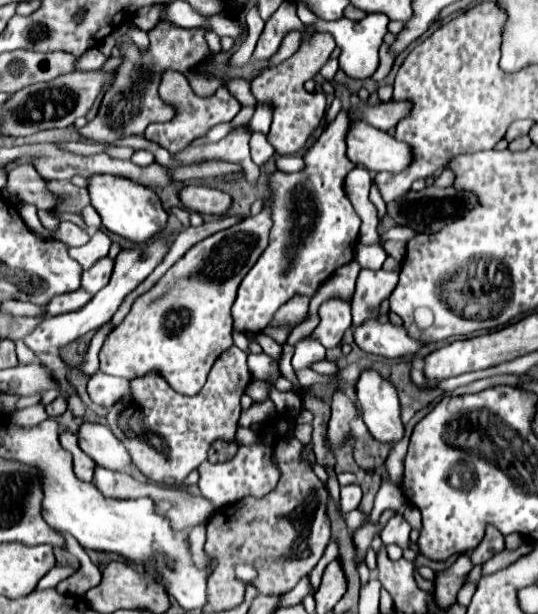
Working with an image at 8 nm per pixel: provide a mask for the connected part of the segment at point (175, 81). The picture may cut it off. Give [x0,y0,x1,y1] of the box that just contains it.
[145,72,241,154]

